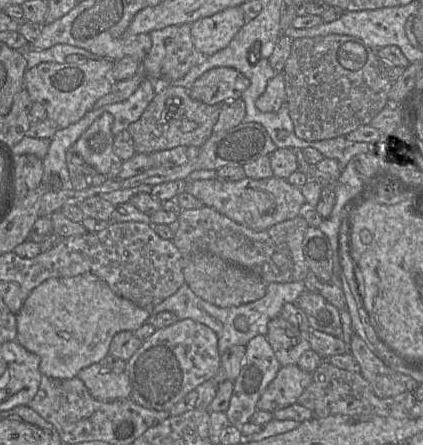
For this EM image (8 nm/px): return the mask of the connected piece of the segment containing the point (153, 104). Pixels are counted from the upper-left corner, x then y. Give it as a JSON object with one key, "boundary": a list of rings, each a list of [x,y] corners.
{"boundary":[[[161,84],[139,120],[129,124],[127,130],[133,139],[136,153],[150,154],[182,145],[201,147],[212,135],[213,127],[218,120],[220,111],[220,104],[208,105],[196,101],[190,97],[186,88],[178,84]]]}

